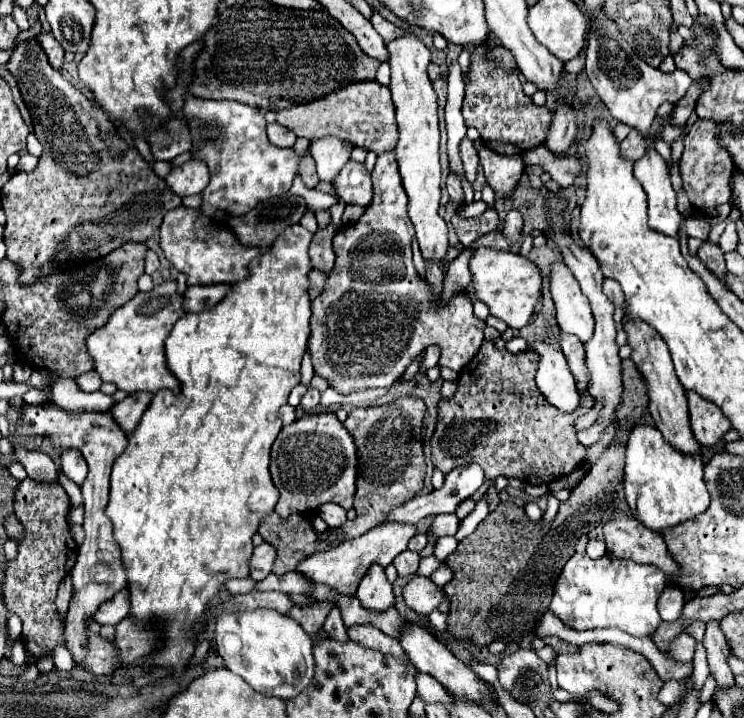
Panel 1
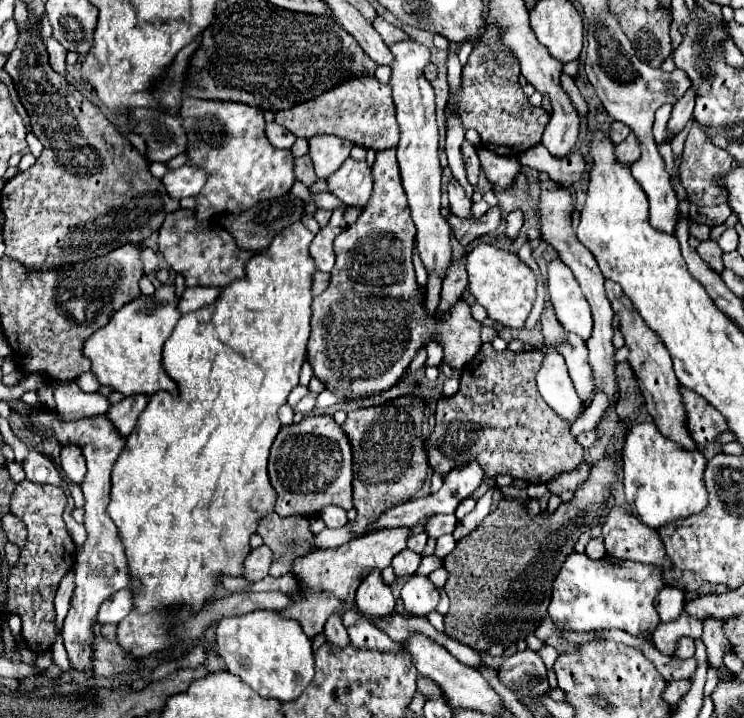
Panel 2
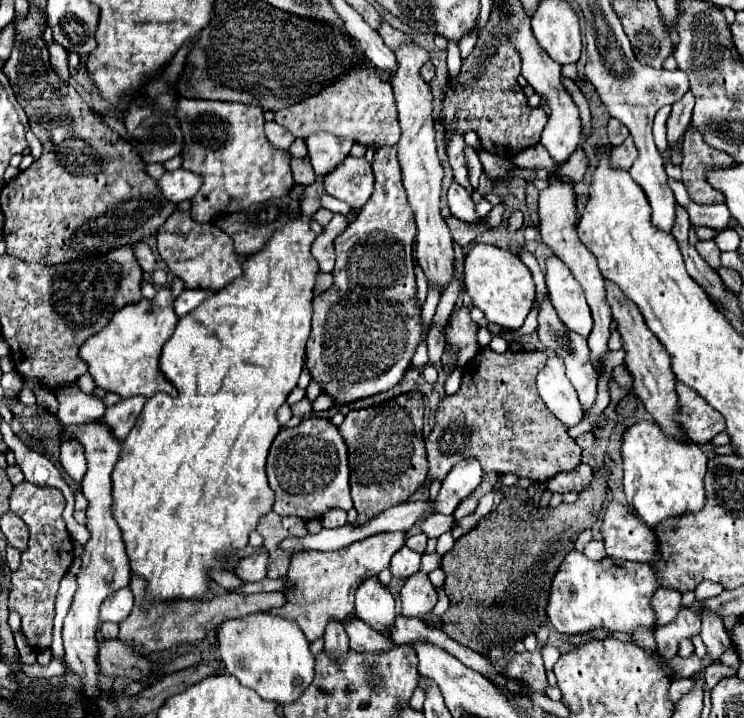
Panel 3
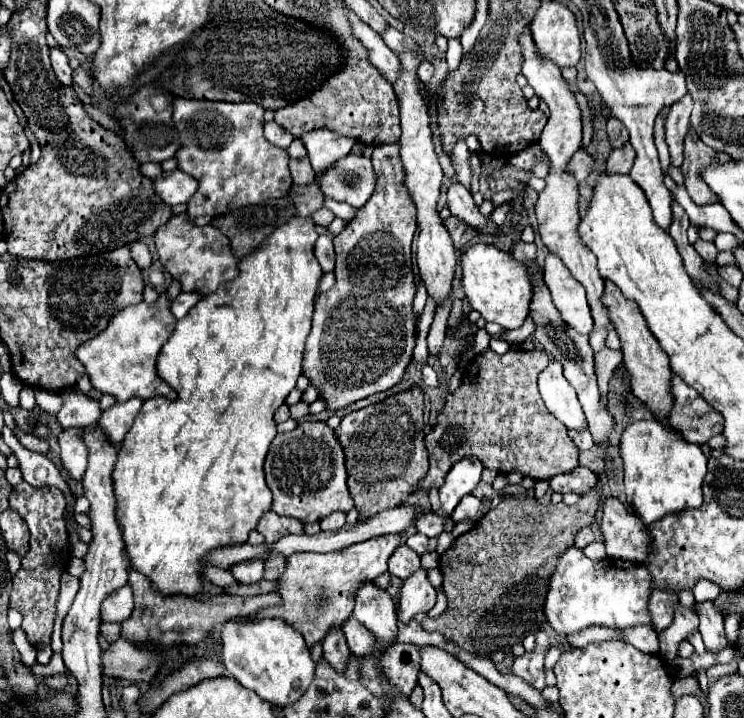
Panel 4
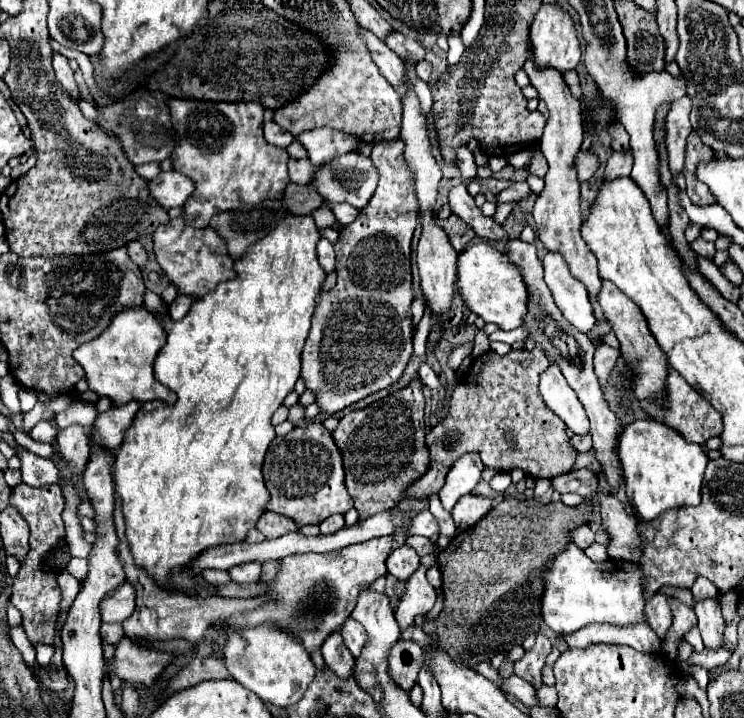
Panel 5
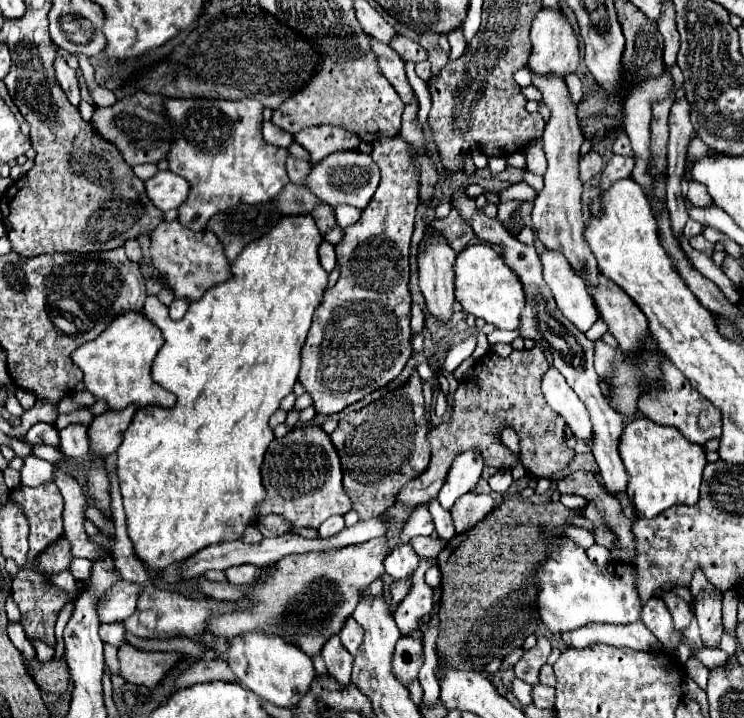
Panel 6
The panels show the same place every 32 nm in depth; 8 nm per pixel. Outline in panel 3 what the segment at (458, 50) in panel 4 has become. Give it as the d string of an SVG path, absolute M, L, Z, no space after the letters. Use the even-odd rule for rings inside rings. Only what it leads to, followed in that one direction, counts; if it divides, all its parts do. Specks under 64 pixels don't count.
M450 40L450 42L448 42L448 70L450 70L450 76L456 76L460 66L462 66L460 46L458 46L458 42Z

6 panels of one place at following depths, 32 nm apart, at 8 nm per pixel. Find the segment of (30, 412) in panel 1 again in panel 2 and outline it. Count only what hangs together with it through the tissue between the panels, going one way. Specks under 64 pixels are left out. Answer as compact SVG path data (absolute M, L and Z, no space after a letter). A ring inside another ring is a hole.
M42 410L42 412L34 412L30 418L34 420L36 426L48 426L50 430L54 430L56 440L62 446L78 444L86 456L87 473L80 487L84 498L86 498L84 526L88 530L88 540L76 558L76 572L74 572L76 574L76 590L72 596L68 616L64 620L62 638L64 638L64 648L68 652L70 666L74 670L84 672L86 676L94 678L92 652L94 652L94 624L96 624L98 608L114 592L130 586L126 554L124 554L122 542L118 538L118 528L106 512L106 508L110 504L110 472L124 448L124 438L118 436L116 428L110 424L110 420L106 416L86 418L86 420L78 420L78 422L64 422L58 412Z

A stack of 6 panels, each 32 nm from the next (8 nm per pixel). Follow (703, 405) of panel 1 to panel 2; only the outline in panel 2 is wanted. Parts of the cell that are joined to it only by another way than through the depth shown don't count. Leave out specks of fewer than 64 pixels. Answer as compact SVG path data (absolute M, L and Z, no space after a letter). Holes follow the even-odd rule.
M680 386L680 392L686 412L686 428L692 440L698 446L714 442L716 436L726 430L726 418L722 414L714 414L714 410L706 410L706 400L690 388Z

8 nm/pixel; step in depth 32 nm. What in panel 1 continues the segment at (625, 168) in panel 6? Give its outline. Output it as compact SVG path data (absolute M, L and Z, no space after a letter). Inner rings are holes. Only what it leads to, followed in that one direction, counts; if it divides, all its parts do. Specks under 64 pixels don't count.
M630 132L622 142L620 142L620 154L622 158L628 160L638 160L642 158L642 152L646 152L646 138L638 136L638 132Z

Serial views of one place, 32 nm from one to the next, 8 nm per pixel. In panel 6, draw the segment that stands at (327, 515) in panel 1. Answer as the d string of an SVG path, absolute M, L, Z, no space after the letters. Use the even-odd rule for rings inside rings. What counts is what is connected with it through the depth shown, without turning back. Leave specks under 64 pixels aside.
M334 516L334 518L326 520L326 522L318 528L318 538L332 538L332 536L336 536L340 530L344 530L344 518L342 518L342 516Z

